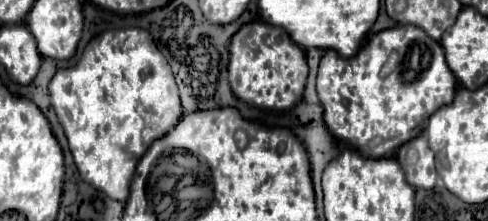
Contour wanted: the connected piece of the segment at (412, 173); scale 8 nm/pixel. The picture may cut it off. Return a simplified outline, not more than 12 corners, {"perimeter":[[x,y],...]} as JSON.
{"perimeter":[[425,135],[405,143],[397,161],[413,189],[437,183]]}

